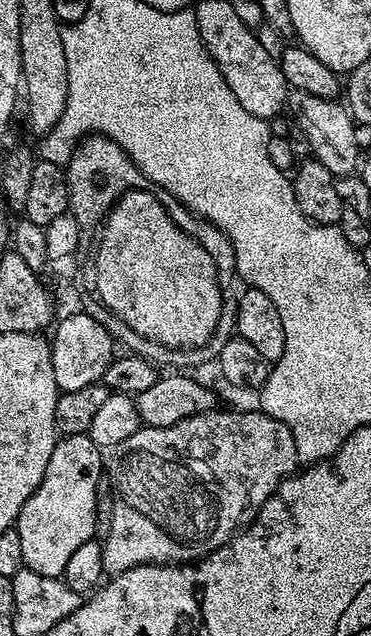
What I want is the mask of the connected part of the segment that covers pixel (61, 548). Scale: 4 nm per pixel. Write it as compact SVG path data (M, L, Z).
M90 433L68 434L56 441L41 484L37 484L33 496L25 500L17 519L26 569L58 578L65 572L69 556L73 556L81 544L94 539L97 480L105 474L105 458L99 454L102 454L101 447L92 440Z

